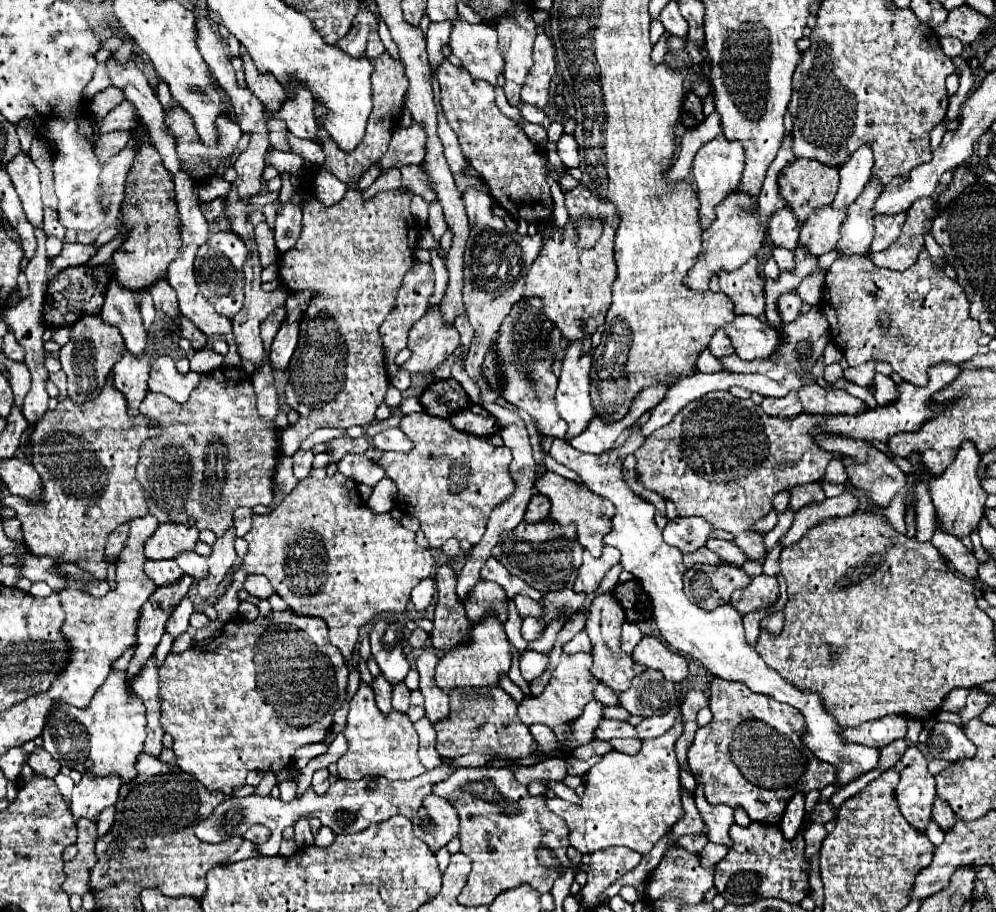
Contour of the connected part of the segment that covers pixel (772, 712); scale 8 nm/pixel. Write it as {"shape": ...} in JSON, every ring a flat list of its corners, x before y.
{"shape":[[714,678,710,682,710,710,714,714,712,722,698,728,694,744,688,750,688,766,698,776,698,782,704,786,704,796,710,804,726,804,730,808,744,808,752,822,762,824,780,824,782,812,794,794,808,794,810,790,822,790,828,784,836,784,836,768,826,768,826,774,816,774,820,768,820,760,806,748,798,746,794,750,794,760,790,760,788,768,788,732,806,732,806,724,798,710,788,704,780,704,770,696,762,696,750,692,744,684,726,682,722,678]]}

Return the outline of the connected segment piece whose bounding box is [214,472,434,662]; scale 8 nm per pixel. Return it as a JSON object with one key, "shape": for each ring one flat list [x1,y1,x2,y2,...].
{"shape":[[336,472,332,478,316,480,304,478,298,486,284,498,284,502,270,514,252,514,252,530,244,536,250,550,244,556,242,566,234,572,232,584,226,594,216,602,218,620,222,624,230,622,240,604,240,590,250,574,264,574,276,594,296,612,298,616,316,616,328,624,330,644,340,648,346,662,352,660,354,646,358,642,358,632,364,624,370,624,378,614,384,612,406,612,412,588,430,576,434,558,428,548,422,548,414,540,414,532,406,530,390,514,358,512,362,506,358,486,352,478]]}

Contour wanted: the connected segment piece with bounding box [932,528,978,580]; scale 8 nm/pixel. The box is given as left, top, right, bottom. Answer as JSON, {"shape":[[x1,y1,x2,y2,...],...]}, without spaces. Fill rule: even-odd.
{"shape":[[938,528,936,534,932,536,932,544,934,544,934,548,938,548,940,556,944,560,948,560,960,574,964,574,966,578,978,580,978,560,974,558,972,552,966,550,962,540,958,540,956,536,946,536]]}

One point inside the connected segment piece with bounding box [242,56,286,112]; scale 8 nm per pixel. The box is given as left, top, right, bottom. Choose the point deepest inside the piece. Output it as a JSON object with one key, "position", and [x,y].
{"position":[265,87]}

